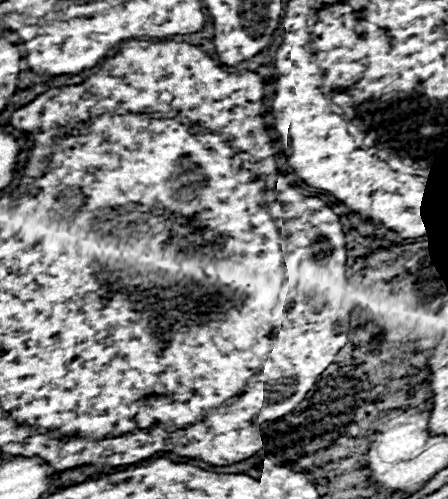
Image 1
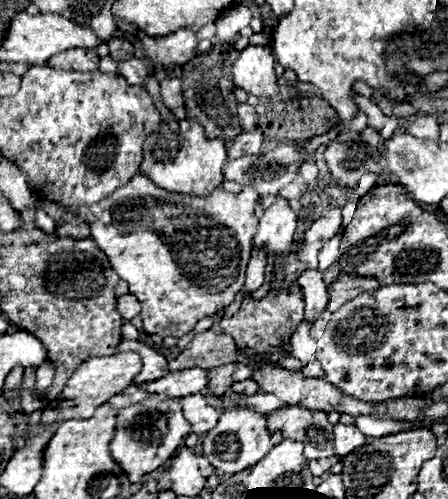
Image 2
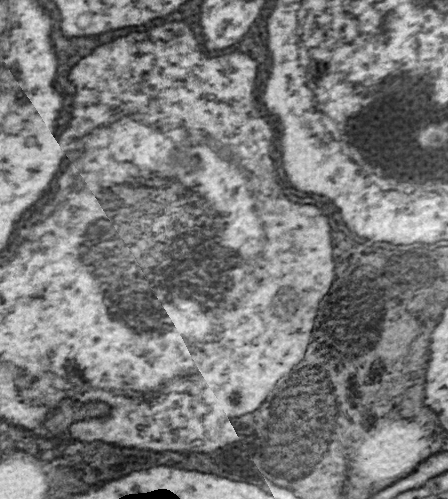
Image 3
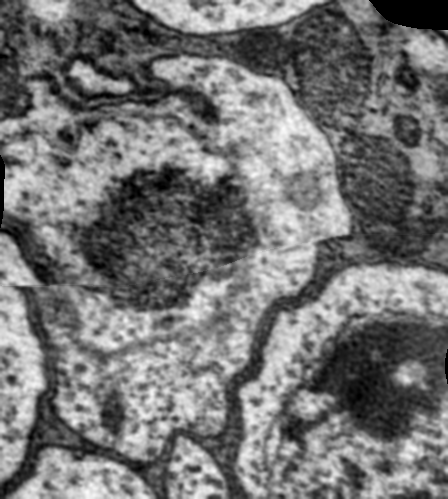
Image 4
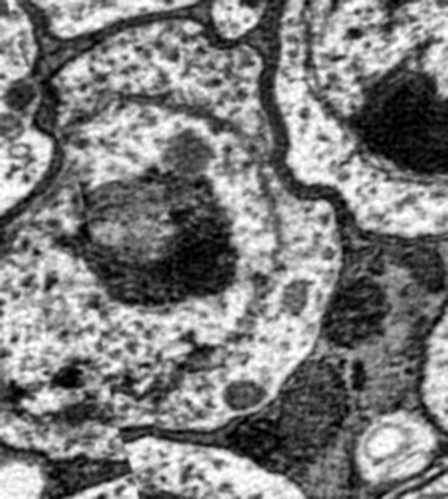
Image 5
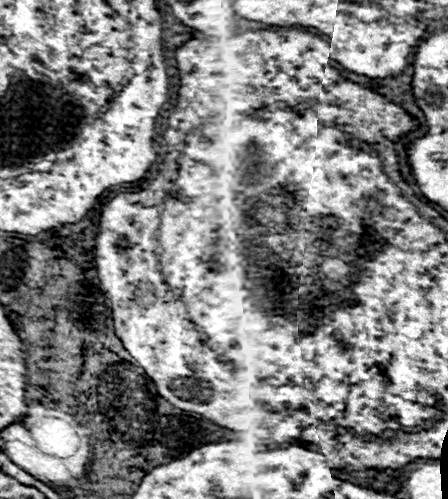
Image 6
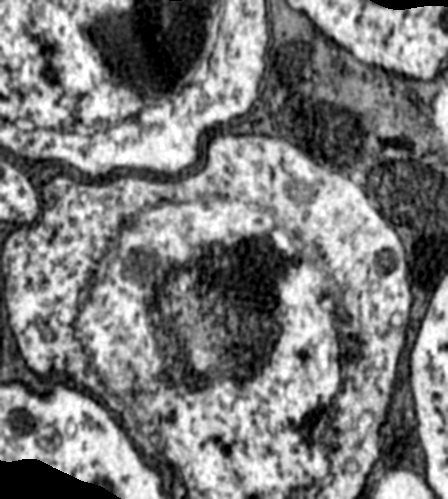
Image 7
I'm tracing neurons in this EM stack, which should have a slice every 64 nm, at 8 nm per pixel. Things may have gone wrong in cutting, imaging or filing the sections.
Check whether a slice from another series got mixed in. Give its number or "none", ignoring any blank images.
2

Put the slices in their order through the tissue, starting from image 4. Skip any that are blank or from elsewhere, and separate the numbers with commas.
4, 3, 7, 5, 6, 1

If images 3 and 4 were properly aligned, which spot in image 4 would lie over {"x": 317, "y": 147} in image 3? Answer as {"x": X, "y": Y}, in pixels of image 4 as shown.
{"x": 298, "y": 351}

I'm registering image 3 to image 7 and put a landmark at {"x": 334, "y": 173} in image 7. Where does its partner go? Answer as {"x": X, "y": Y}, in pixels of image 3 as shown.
{"x": 314, "y": 332}

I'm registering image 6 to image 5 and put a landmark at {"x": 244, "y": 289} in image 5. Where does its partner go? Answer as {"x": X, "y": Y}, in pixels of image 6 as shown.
{"x": 198, "y": 285}

